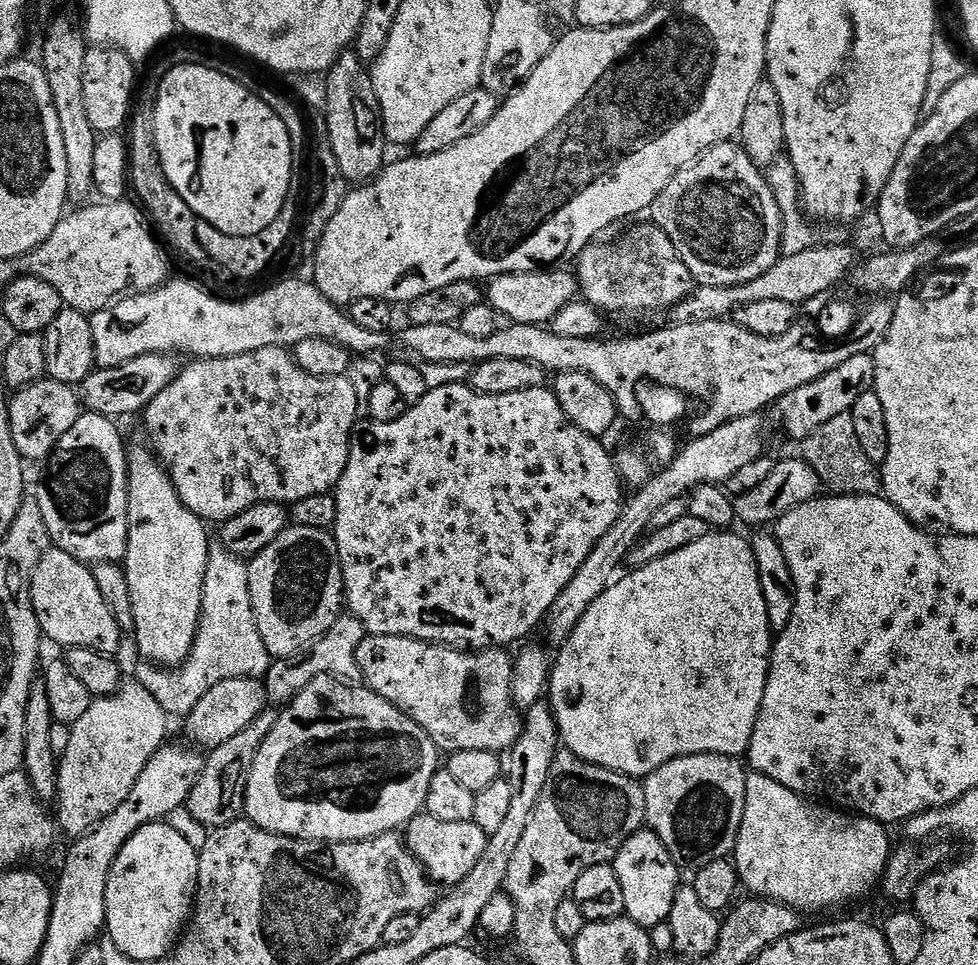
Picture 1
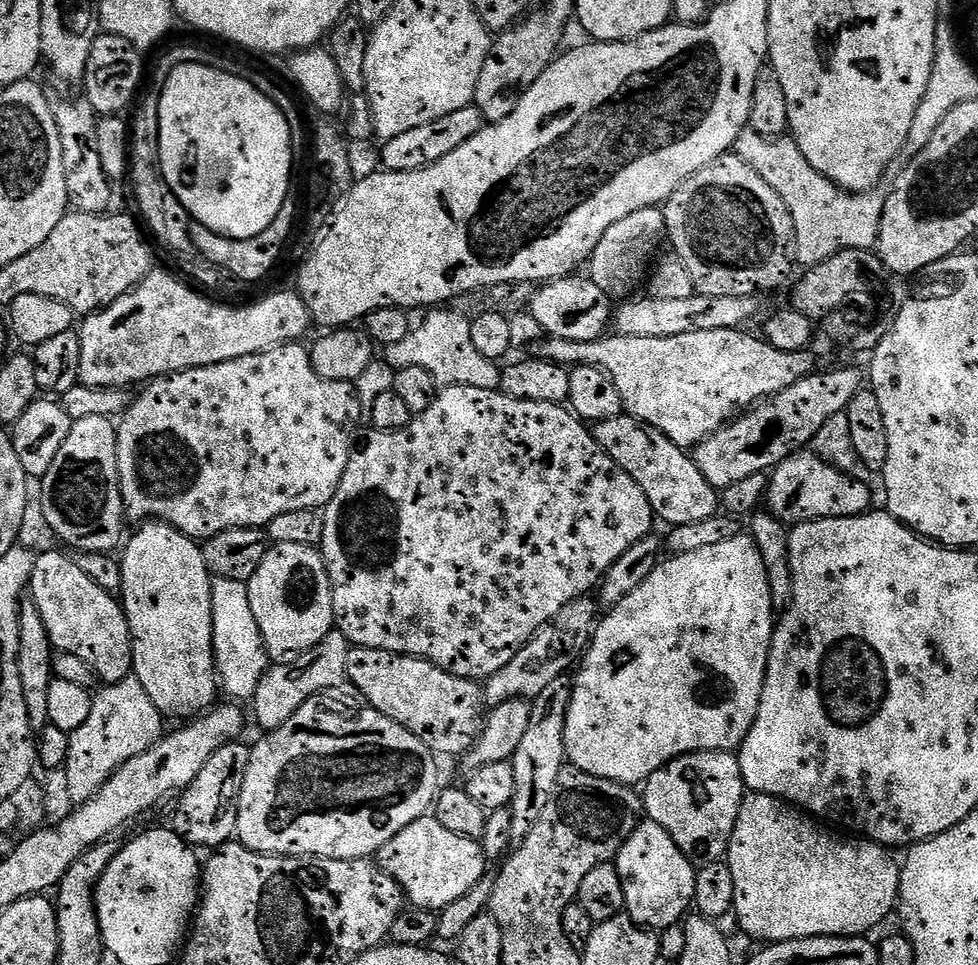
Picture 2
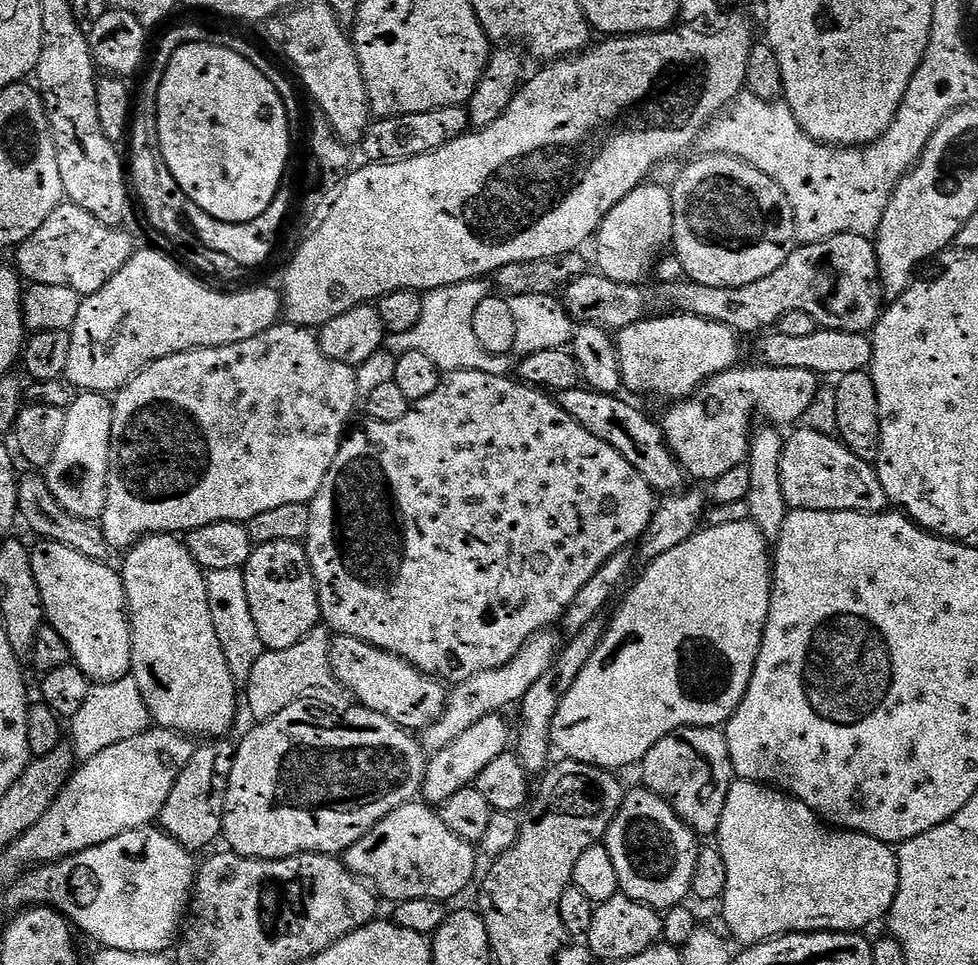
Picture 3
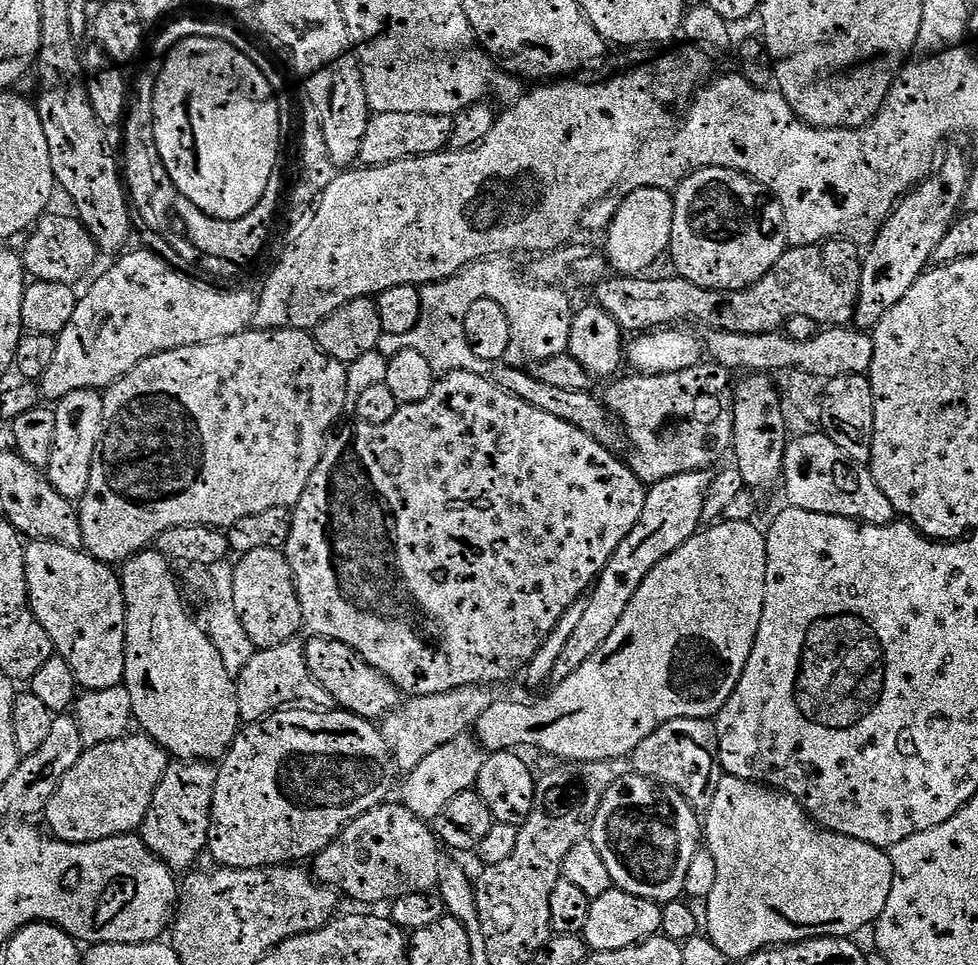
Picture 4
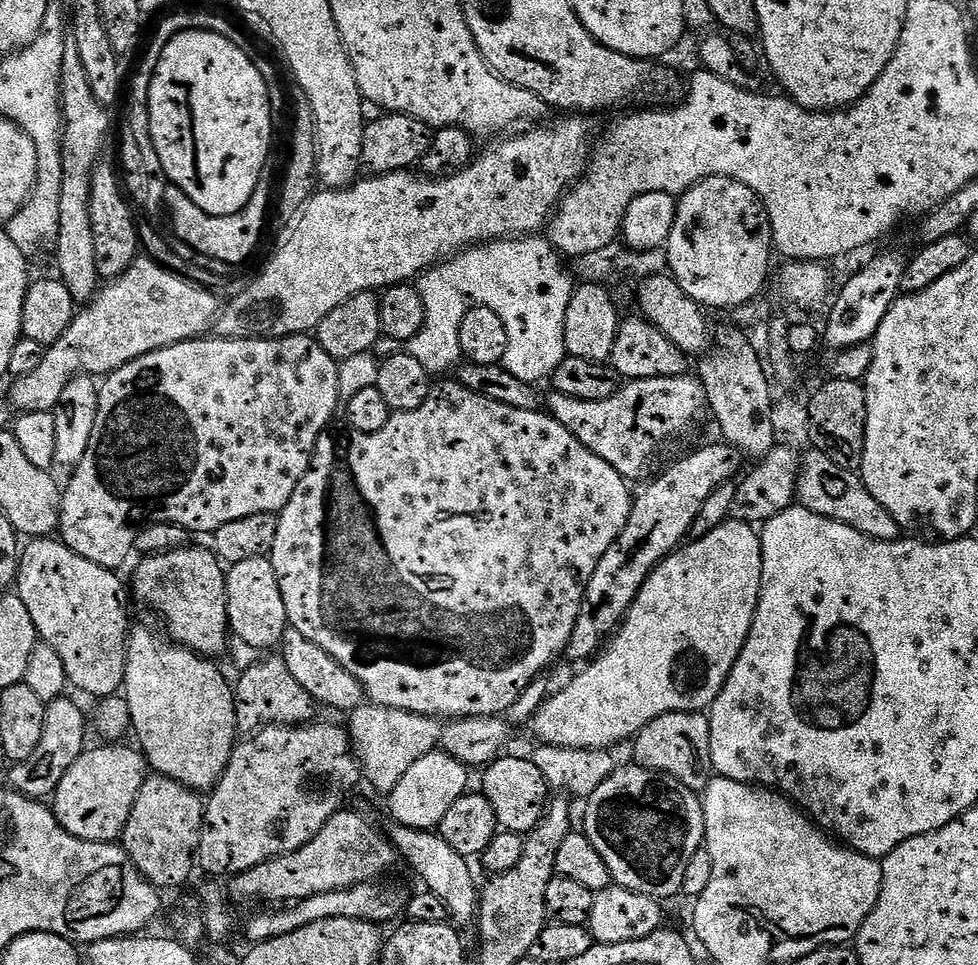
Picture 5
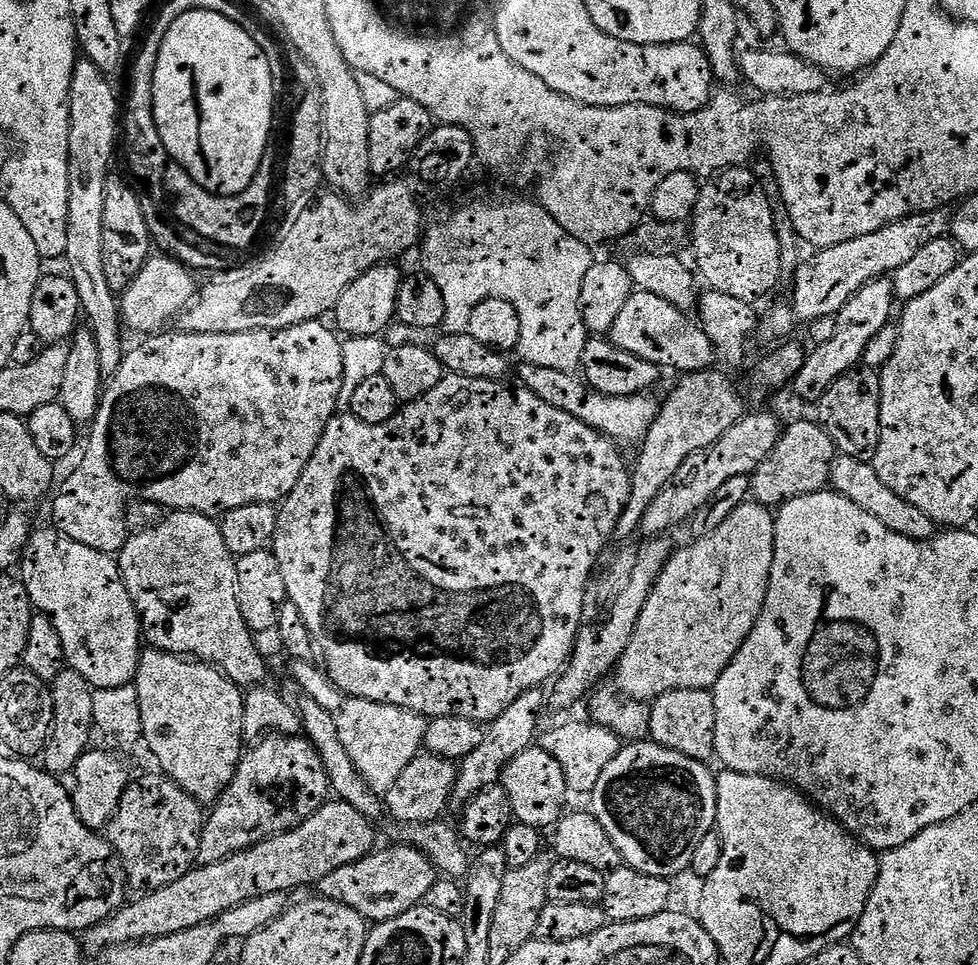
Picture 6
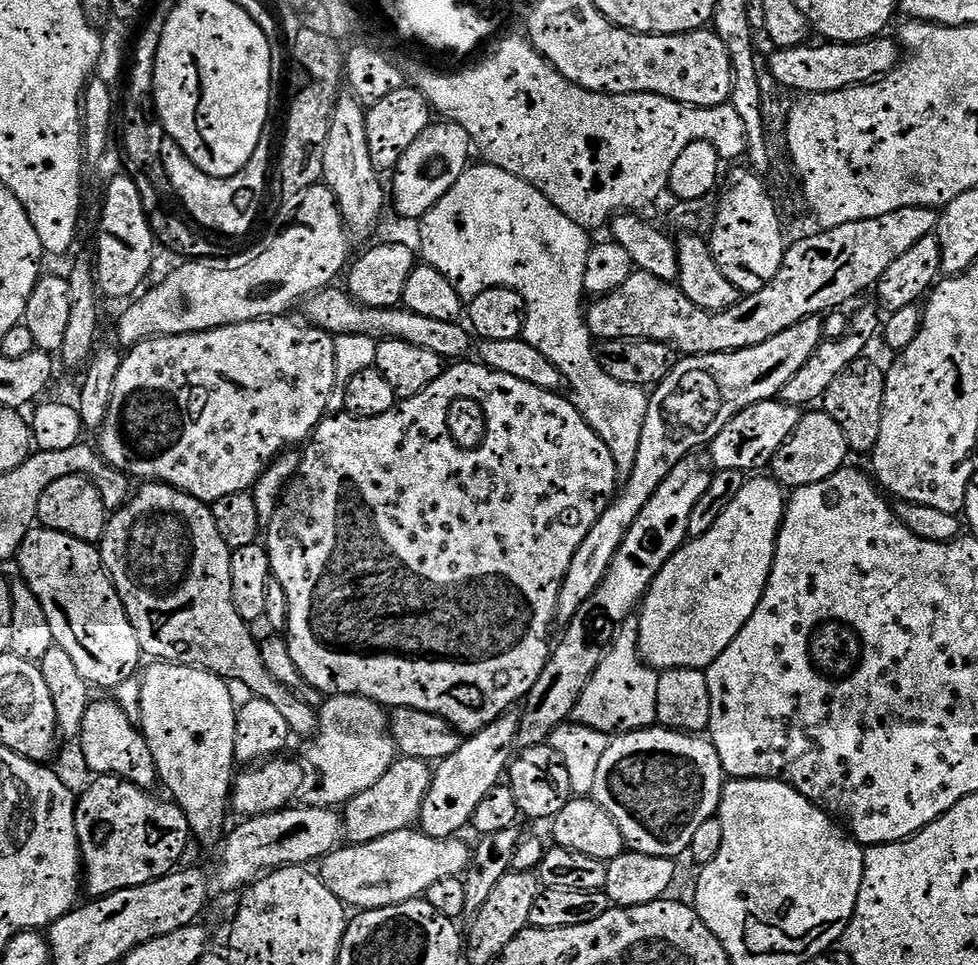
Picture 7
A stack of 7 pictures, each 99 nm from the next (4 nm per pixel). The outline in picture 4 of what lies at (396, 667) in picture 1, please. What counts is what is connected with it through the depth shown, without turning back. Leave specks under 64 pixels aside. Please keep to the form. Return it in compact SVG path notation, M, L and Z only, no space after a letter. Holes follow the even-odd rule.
M312 636L304 645L309 672L323 691L334 698L343 711L352 712L376 722L385 718L402 704L402 693L396 684L366 662L346 642L331 640L325 636Z

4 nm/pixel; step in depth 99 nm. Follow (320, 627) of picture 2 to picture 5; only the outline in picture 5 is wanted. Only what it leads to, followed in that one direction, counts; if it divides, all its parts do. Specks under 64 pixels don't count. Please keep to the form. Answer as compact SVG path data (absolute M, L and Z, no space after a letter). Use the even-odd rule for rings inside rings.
M267 555L246 558L233 563L226 572L228 578L229 625L236 631L235 639L244 641L257 650L271 644L279 645L290 627L290 605L280 588L280 575Z

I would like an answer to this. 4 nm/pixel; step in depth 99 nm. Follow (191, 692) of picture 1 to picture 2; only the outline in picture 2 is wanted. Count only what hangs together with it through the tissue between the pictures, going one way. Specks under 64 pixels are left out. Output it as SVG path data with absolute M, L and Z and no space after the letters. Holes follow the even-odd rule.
M220 578L220 586L212 585L210 632L213 637L213 665L217 677L221 685L227 687L231 699L244 702L254 697L259 679L270 665L270 654L261 639L248 598L242 598L242 604L240 600L236 600L234 586L237 582L237 579L232 578L232 586L227 588L227 579Z

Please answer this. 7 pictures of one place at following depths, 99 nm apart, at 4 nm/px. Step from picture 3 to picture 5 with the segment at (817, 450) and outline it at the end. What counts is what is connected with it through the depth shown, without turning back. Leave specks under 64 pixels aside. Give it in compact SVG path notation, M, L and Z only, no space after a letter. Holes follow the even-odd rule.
M824 452L807 453L803 457L803 472L800 474L799 499L813 511L859 526L868 536L876 536L879 540L897 539L901 535L901 521L876 500L872 489L853 469L852 472Z

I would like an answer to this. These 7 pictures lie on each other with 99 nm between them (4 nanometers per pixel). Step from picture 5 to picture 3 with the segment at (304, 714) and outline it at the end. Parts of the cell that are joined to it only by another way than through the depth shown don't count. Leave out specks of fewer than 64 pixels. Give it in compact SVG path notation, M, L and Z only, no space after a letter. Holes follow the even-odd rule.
M319 624L294 646L290 646L286 650L265 651L261 655L254 664L250 676L244 681L246 702L255 721L263 722L278 715L286 706L292 705L298 699L318 703L337 713L345 713L354 706L352 693L346 691L333 678L333 674L329 670L328 652L331 637L329 629L325 625ZM287 667L296 675L293 680Z

